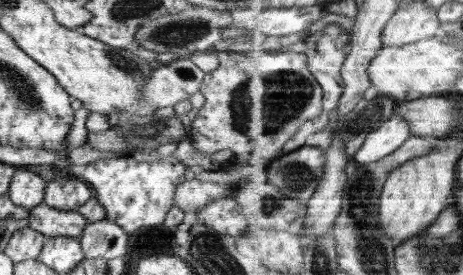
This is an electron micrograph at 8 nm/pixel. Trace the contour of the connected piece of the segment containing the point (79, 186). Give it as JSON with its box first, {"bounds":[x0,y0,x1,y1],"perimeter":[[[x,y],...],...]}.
{"bounds":[43,177,94,211],"perimeter":[[[59,177],[47,183],[43,203],[62,211],[76,211],[94,196],[92,188],[79,179]]]}

